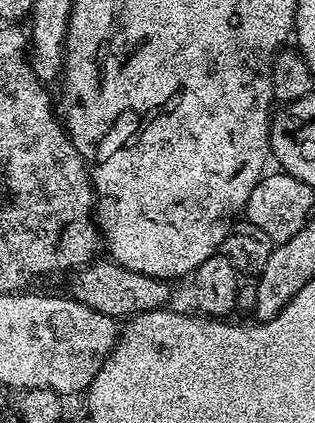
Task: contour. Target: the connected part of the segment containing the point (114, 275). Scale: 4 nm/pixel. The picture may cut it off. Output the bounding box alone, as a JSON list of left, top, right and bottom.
[68,258,171,318]

